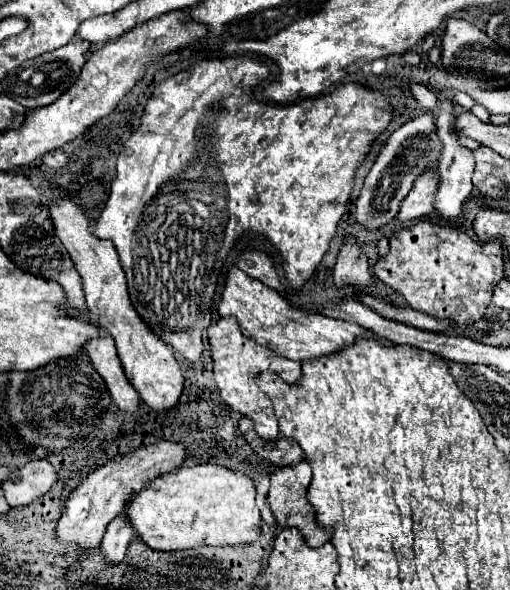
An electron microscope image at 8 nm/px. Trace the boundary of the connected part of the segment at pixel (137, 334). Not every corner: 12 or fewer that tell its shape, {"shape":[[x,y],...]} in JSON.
{"shape":[[72,201],[50,203],[86,305],[150,411],[184,391],[174,351],[136,315],[110,241]]}

